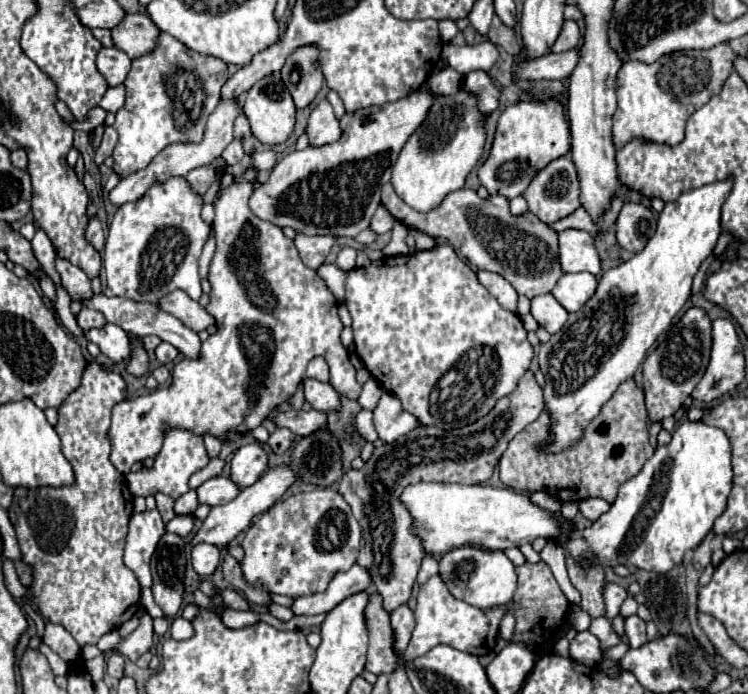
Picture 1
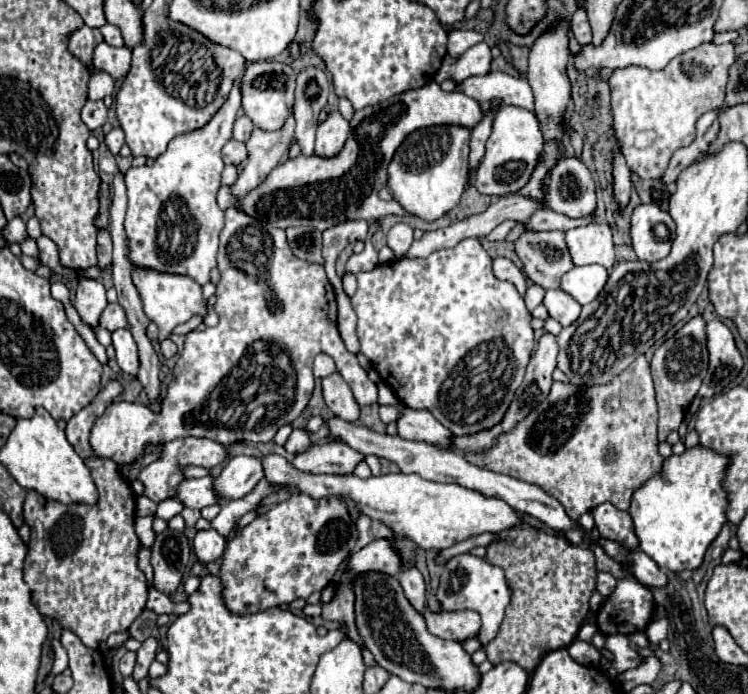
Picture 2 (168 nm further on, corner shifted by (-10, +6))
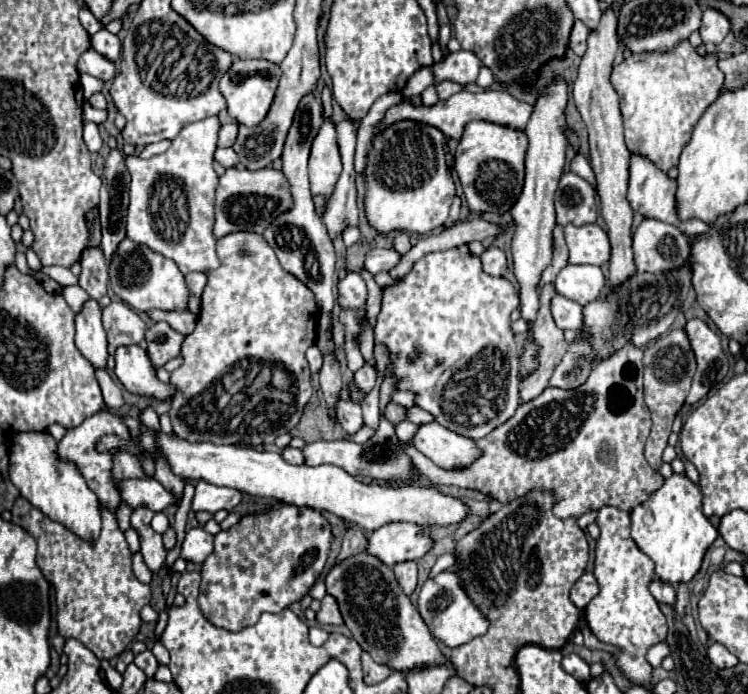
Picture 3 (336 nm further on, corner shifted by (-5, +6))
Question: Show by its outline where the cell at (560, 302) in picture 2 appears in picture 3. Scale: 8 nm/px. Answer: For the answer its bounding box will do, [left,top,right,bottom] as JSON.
[550,293,582,331]

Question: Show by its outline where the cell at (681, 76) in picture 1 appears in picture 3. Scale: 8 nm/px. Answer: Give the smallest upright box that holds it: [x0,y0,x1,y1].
[612,41,724,173]

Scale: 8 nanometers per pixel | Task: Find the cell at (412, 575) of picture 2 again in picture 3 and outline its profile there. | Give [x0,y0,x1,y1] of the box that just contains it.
[392,561,418,595]

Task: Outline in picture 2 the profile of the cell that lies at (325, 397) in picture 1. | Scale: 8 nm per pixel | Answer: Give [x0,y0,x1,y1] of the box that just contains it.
[323,371,359,423]

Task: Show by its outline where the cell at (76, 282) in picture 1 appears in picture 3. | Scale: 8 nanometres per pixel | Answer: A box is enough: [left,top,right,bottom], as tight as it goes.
[74,299,106,367]

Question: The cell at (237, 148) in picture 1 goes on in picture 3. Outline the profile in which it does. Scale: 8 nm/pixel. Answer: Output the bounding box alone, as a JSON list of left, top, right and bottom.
[214,147,238,167]

